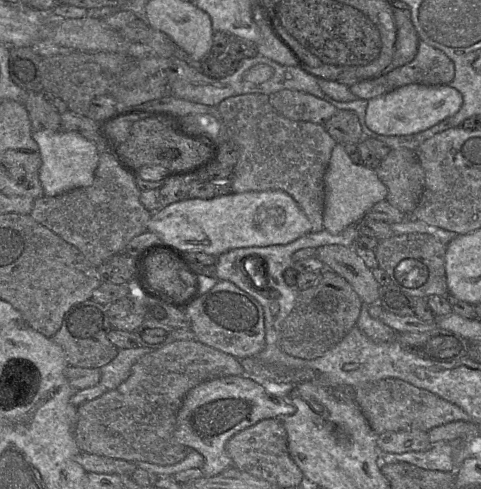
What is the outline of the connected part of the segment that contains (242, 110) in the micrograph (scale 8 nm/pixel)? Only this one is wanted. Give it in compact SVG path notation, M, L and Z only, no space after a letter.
M242 94L224 99L217 109L223 118L229 139L239 149L239 158L234 166L231 186L233 193L248 191L283 190L299 205L311 224L311 232L320 232L323 227L325 208L324 175L328 168L332 150L337 144L323 125L294 121L280 115L269 103L266 94Z

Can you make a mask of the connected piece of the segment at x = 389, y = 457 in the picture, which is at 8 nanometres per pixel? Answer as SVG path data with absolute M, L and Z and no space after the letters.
M439 441L425 451L385 453L382 459L386 464L405 462L426 470L455 472L453 450L453 443Z

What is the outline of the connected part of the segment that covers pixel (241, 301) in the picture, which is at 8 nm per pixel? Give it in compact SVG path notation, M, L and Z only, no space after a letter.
M219 280L185 312L196 340L238 360L257 355L266 345L263 307L253 296L230 281Z

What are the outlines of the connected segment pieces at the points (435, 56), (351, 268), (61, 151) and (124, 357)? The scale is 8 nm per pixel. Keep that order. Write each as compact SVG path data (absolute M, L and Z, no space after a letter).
M420 39L417 54L411 62L375 78L355 83L349 86L349 89L358 99L370 100L410 84L426 86L450 85L454 76L455 66L453 61L443 51Z
M338 244L320 246L316 248L316 258L322 261L328 270L337 273L347 280L364 304L378 303L380 284L374 278L372 270L356 254L353 247Z
M33 131L33 139L37 143L41 167L39 179L45 196L56 196L70 190L90 186L95 177L99 154L103 147L74 131Z
M141 346L137 348L119 349L116 357L100 368L101 377L99 384L104 386L107 392L117 388L127 379L132 366L138 359L152 350Z

